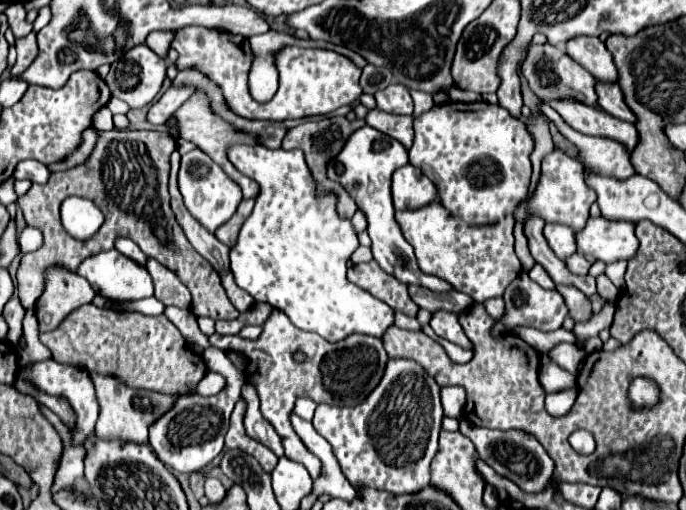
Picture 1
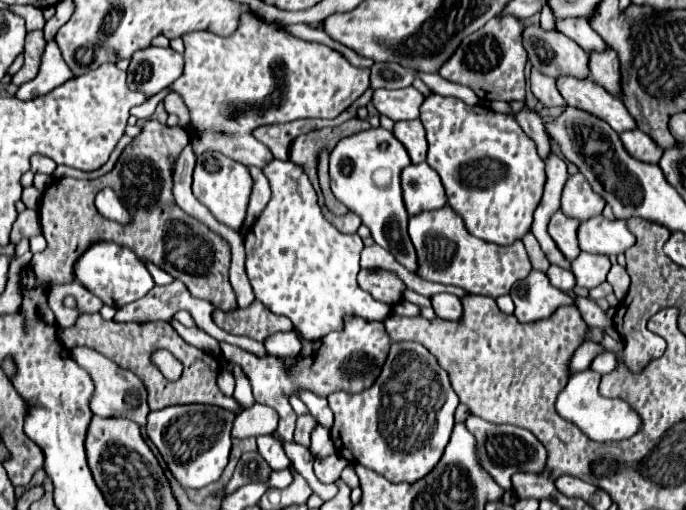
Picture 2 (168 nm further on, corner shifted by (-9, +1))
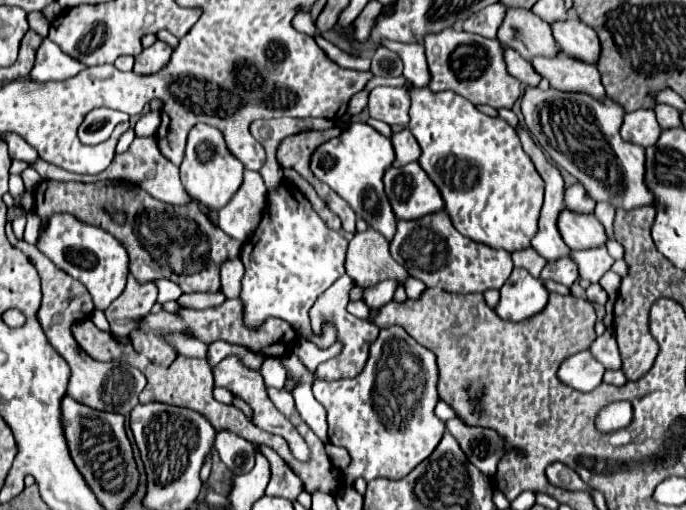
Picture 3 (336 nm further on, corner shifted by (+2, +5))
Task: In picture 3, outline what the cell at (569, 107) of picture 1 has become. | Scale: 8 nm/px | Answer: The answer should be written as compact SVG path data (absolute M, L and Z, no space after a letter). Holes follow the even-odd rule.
M559 48L557 56L535 56L531 66L549 80L551 88L557 88L561 92L587 92L593 98L601 100L605 96L599 70L595 64L587 64L583 60L577 60L563 52Z

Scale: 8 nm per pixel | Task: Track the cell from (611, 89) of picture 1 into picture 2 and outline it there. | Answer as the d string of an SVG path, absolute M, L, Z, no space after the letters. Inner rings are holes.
M614 50L592 52L590 54L590 78L600 84L604 90L612 92L612 96L620 96L620 64Z

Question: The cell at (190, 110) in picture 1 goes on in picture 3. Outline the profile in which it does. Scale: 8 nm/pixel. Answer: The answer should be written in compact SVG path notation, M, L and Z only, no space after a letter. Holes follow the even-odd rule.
M245 170L245 178L233 200L219 210L219 228L239 242L245 242L261 222L267 204L267 188L259 172Z

